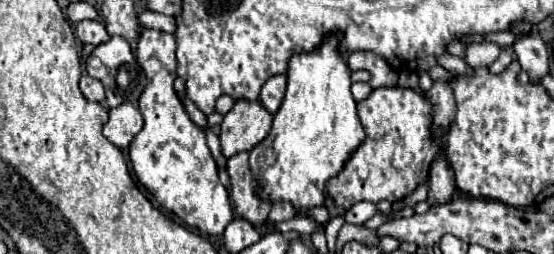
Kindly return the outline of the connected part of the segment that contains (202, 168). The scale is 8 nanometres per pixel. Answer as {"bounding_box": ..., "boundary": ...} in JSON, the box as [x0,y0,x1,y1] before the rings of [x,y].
{"bounding_box":[130,29,234,235],"boundary":[[[142,29],[136,59],[140,67],[146,73],[146,87],[138,99],[138,107],[144,117],[144,127],[142,131],[134,137],[130,143],[130,161],[134,167],[134,173],[138,181],[150,191],[150,195],[168,211],[176,213],[182,217],[190,227],[198,227],[202,233],[208,235],[222,235],[226,225],[234,219],[232,215],[232,205],[228,199],[226,187],[218,179],[218,165],[206,145],[206,133],[202,127],[198,127],[188,113],[184,111],[182,101],[178,99],[176,91],[172,89],[172,83],[176,79],[176,41],[174,35],[164,33],[164,31],[154,31],[154,29]]]}

